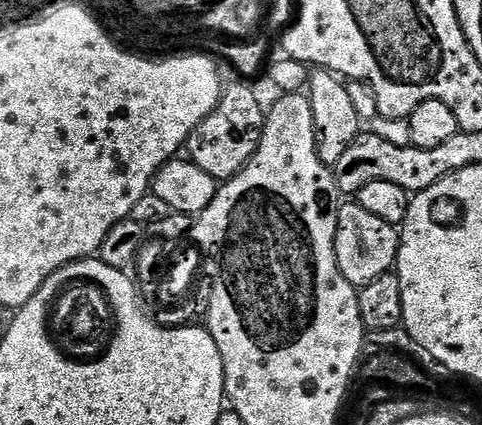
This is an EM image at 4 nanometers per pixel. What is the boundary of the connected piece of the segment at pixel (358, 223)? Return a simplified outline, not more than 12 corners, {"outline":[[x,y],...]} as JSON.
{"outline":[[354,200],[341,205],[336,255],[363,288],[396,265],[400,232]]}

